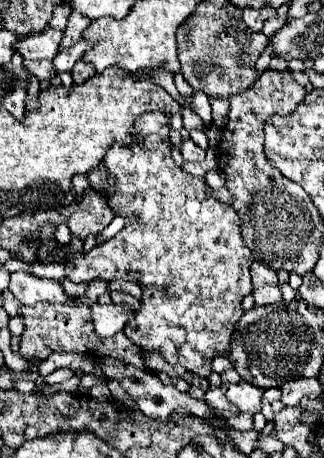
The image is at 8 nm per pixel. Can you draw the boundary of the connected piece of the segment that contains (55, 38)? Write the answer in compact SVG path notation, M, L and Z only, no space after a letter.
M45 28L33 36L25 36L17 44L17 52L29 60L53 60L59 48L63 32Z

